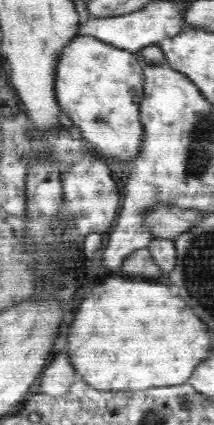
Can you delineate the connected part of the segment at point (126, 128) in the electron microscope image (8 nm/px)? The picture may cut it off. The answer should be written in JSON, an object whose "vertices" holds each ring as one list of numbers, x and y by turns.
{"vertices":[[76,36,68,42,68,47,60,53,58,67,55,70,56,100,61,111,80,127,82,137,97,156,102,159,116,159,128,162,130,167,138,159,143,145,143,124,140,117,140,103,144,96,145,75,132,52,123,51,118,47,109,46,109,43,92,37]]}

